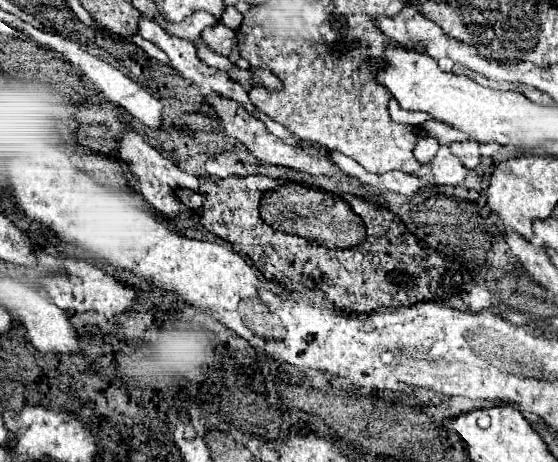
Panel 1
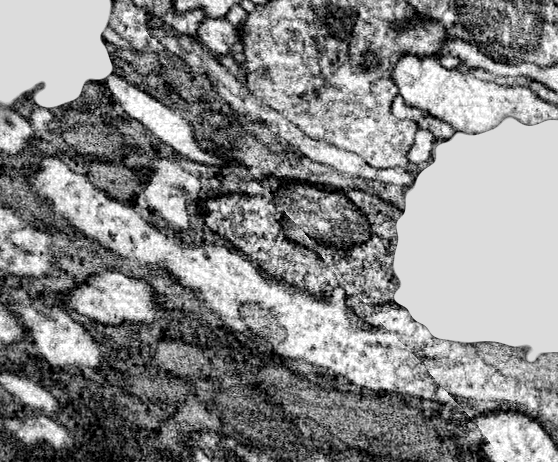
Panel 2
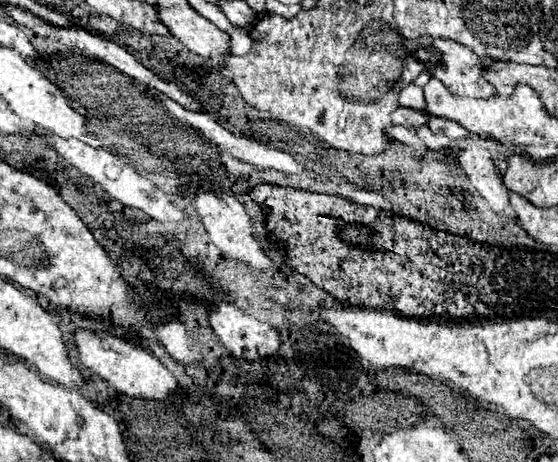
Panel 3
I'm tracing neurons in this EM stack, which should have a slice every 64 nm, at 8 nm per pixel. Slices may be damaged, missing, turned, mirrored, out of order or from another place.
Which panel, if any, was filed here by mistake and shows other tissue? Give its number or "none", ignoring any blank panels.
none

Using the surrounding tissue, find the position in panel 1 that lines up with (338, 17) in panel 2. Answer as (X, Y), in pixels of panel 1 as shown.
(338, 19)

